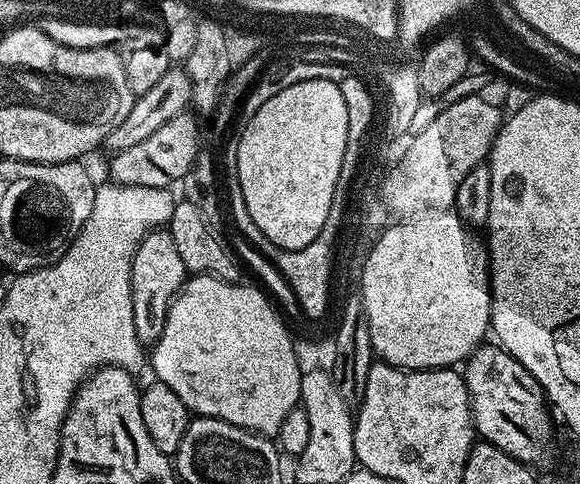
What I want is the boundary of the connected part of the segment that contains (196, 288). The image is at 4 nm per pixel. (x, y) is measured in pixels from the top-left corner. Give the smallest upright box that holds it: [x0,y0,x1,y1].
[151,275,302,435]

